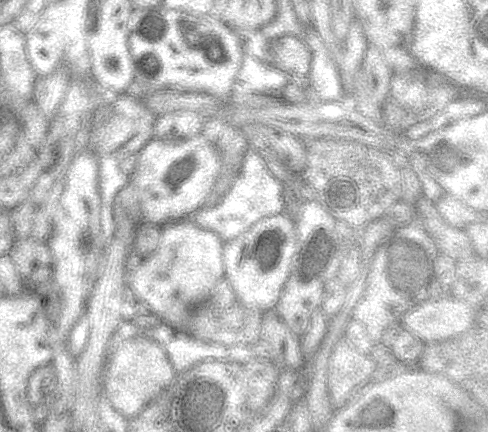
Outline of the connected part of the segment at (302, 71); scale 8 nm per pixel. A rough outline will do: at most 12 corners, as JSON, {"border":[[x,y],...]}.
{"border":[[293,35],[270,40],[270,64],[308,76],[312,53]]}

